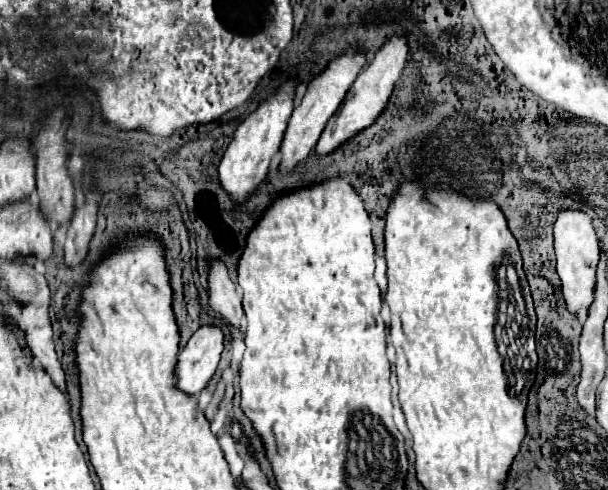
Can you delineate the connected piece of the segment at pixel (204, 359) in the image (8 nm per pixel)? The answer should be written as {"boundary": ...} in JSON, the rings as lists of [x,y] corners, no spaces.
{"boundary":[[[201,326],[185,344],[175,364],[175,388],[197,396],[211,382],[223,350],[223,334],[217,326]]]}

